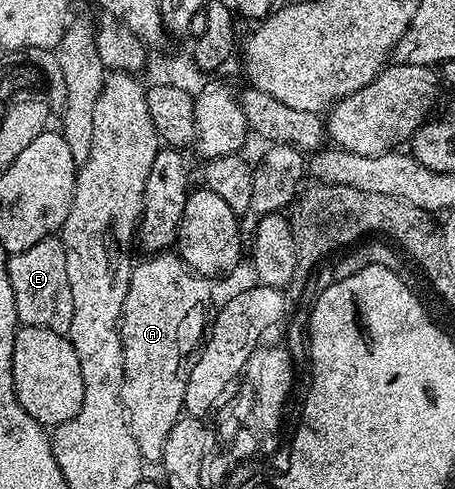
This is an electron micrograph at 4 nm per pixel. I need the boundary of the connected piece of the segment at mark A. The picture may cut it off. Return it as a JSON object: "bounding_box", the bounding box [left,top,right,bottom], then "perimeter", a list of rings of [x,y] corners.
{"bounding_box":[119,251,211,465],"perimeter":[[[174,251],[156,252],[143,259],[147,260],[140,264],[138,261],[132,267],[129,294],[125,294],[125,306],[119,319],[121,350],[125,358],[121,398],[127,412],[127,421],[133,430],[133,439],[137,441],[137,450],[141,450],[148,465],[158,465],[165,454],[165,441],[169,439],[169,430],[173,430],[173,426],[184,415],[185,361],[204,339],[205,329],[209,324],[207,307],[211,304],[211,288],[207,285],[210,283],[204,277],[195,275]]]}

